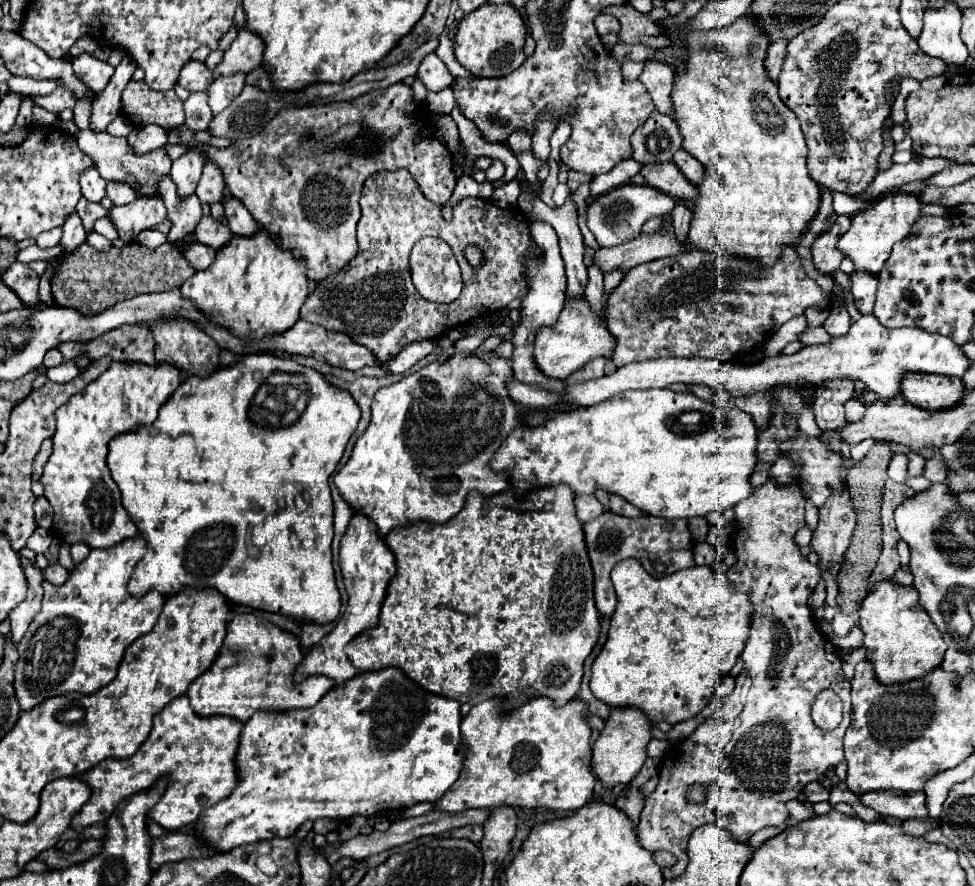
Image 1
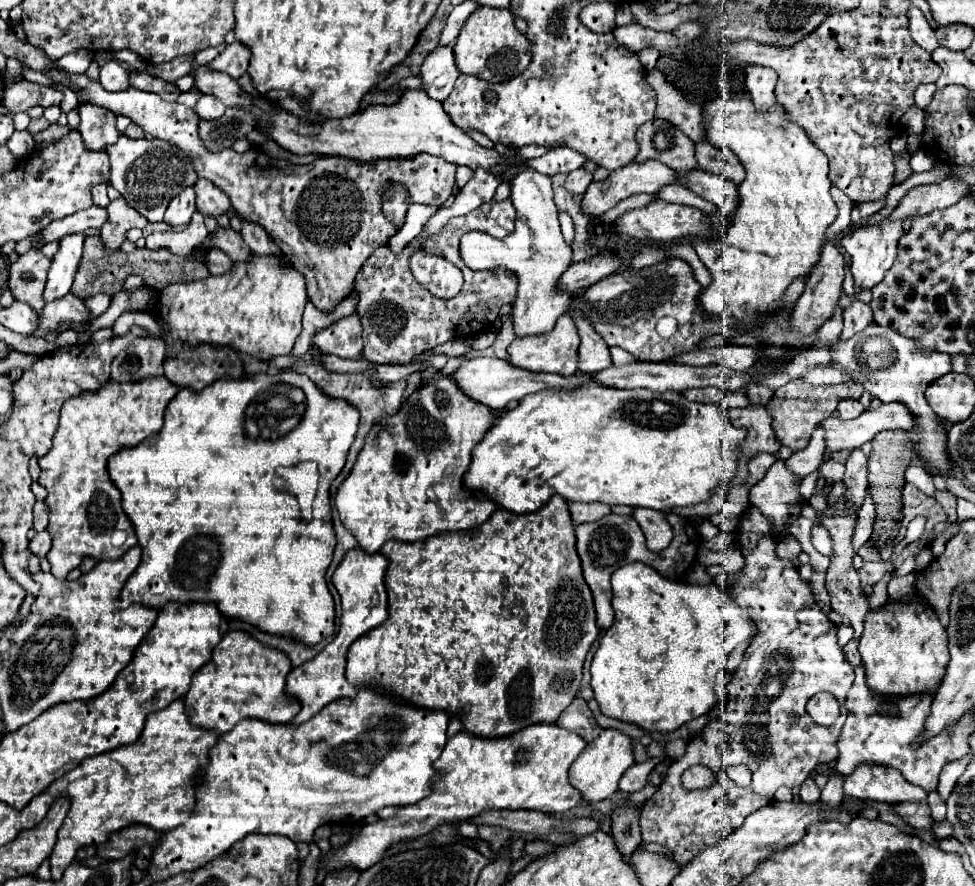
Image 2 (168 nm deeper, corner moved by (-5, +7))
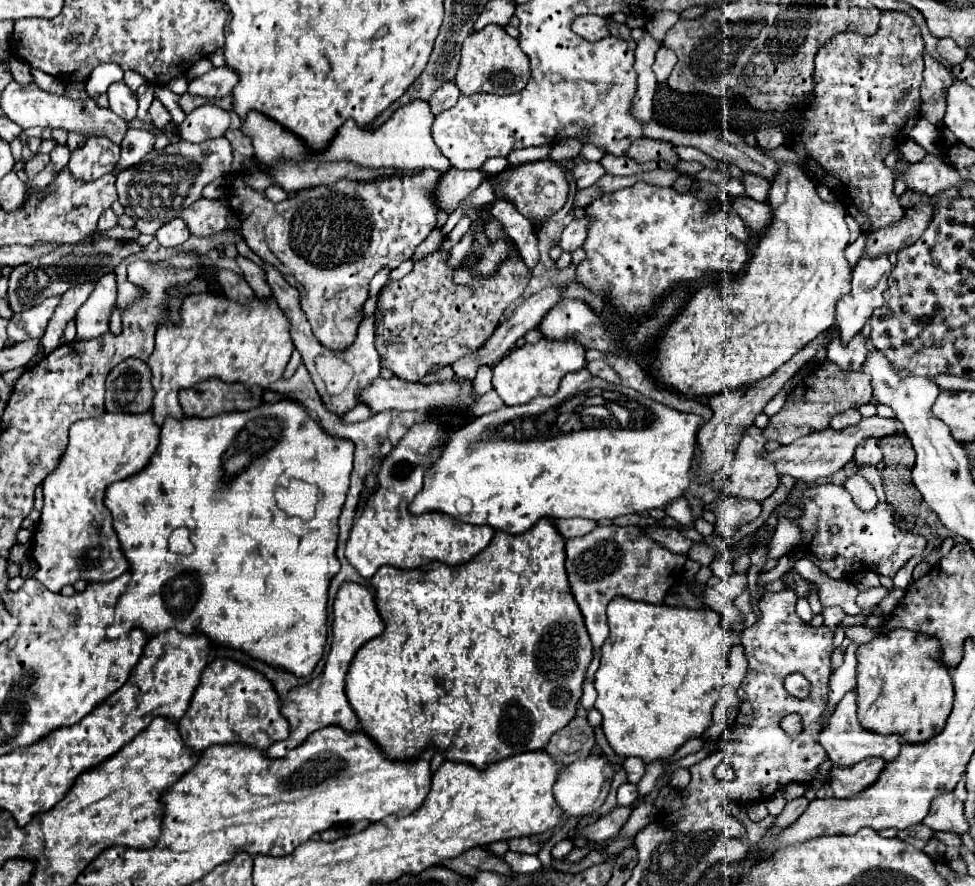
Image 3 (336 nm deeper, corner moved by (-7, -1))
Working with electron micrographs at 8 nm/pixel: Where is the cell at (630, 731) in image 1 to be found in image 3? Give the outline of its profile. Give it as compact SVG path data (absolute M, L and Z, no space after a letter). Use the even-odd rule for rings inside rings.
M590 754L588 758L576 760L564 768L564 772L558 776L554 784L554 798L558 800L558 806L564 808L566 816L590 816L606 802L610 794L612 776L614 766L608 762L604 754Z

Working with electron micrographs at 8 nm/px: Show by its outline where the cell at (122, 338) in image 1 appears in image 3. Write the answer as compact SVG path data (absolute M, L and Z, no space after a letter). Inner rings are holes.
M112 370L106 380L106 410L108 412L146 412L154 400L152 372L134 370L134 376L122 376L122 370Z

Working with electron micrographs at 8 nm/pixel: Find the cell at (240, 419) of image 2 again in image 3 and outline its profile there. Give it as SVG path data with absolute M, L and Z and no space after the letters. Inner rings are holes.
M298 400L262 402L254 410L224 412L212 418L166 418L158 450L150 462L134 476L106 488L104 504L112 512L114 528L132 570L132 580L116 604L114 624L108 626L108 638L124 636L130 628L142 628L148 636L166 628L178 628L184 634L200 630L218 644L244 650L296 676L312 674L328 640L328 584L340 570L336 558L338 512L346 498L352 456L352 440L326 434ZM234 442L240 442L240 450L262 450L262 454L254 456L242 472L226 476L222 456ZM292 478L320 488L316 516L306 524L288 518L274 500L274 488L286 486ZM180 526L192 532L192 554L168 550L168 538Z

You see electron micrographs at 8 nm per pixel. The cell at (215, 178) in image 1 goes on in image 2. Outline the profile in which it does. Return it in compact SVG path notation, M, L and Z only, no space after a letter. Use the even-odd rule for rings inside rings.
M200 178L194 188L196 188L196 210L202 216L218 218L230 210L230 198L212 182Z

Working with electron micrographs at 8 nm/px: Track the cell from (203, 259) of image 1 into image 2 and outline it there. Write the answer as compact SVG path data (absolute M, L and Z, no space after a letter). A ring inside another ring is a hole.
M214 248L214 250L210 250L208 256L206 256L206 266L208 266L210 274L226 274L226 272L232 270L234 262L232 262L222 250Z

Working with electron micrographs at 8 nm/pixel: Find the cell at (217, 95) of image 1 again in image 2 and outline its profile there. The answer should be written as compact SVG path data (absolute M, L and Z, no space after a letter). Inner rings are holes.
M204 94L192 110L196 110L196 116L200 116L200 120L218 120L220 116L224 116L226 106L216 96Z

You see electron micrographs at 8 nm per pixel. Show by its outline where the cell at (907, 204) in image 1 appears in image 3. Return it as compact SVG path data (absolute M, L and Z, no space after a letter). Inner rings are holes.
M888 254L868 258L862 256L856 266L852 268L852 280L850 280L850 292L842 296L836 304L836 318L838 318L838 330L840 330L840 340L852 340L866 324L870 318L872 310L884 304L884 292L888 290L888 278L892 272L892 264L888 260Z

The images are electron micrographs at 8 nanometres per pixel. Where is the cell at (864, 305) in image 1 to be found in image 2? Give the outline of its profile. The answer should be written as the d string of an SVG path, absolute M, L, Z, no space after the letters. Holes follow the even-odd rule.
M854 300L852 306L842 312L842 318L844 318L844 328L840 340L848 340L856 332L862 332L872 322L872 308L860 300Z

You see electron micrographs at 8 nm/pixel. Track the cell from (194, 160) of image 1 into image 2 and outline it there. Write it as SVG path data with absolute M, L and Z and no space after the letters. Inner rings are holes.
M184 188L184 192L180 196L176 196L166 214L164 214L164 222L172 228L180 228L180 226L186 226L188 220L192 218L196 210L196 204L194 204L194 188Z

